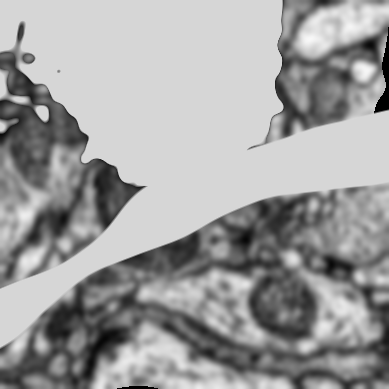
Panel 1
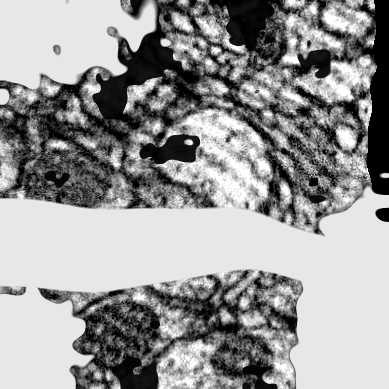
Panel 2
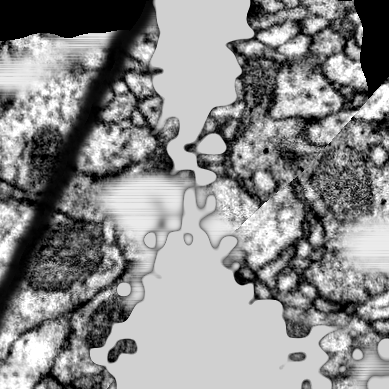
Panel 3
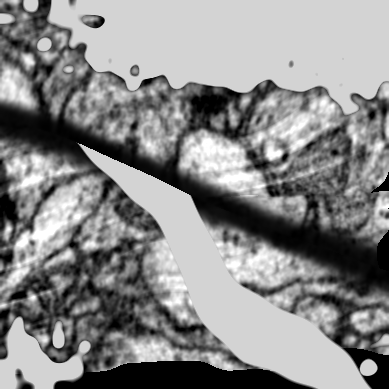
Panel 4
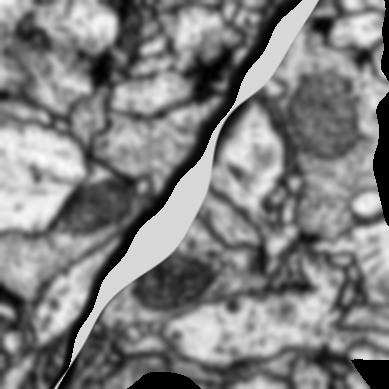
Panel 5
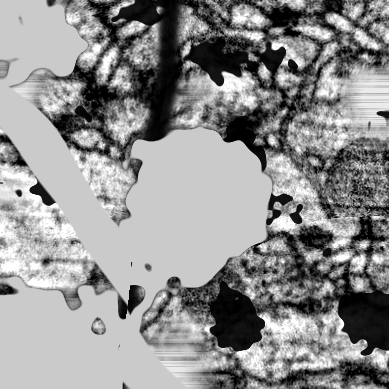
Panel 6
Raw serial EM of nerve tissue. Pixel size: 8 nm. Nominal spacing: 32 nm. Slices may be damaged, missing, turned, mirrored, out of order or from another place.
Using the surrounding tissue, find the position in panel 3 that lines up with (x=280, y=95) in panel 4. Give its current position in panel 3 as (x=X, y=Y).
(x=253, y=140)

